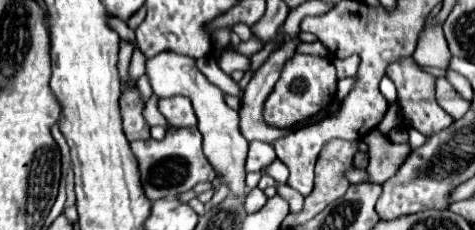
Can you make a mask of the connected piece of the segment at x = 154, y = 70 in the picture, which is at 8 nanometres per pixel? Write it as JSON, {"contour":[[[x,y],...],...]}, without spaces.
{"contour":[[[161,52],[159,56],[147,58],[145,64],[145,74],[149,76],[149,84],[153,88],[153,94],[159,98],[165,96],[173,96],[173,94],[181,94],[191,98],[195,114],[199,118],[199,132],[203,134],[203,152],[207,156],[207,160],[211,162],[217,178],[221,178],[221,182],[225,186],[229,186],[229,194],[233,196],[245,196],[247,194],[247,186],[245,186],[245,160],[247,160],[247,148],[249,142],[243,138],[243,134],[239,132],[239,114],[229,108],[223,100],[223,92],[213,86],[197,68],[195,68],[195,60],[183,54],[175,54],[175,52]]]}

